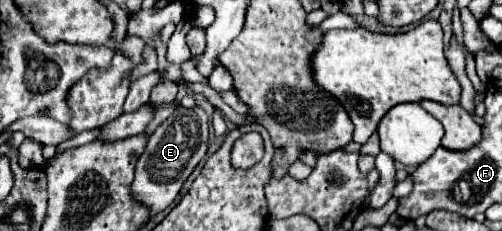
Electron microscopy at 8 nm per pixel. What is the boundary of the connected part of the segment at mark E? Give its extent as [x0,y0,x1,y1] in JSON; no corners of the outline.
[132,107,208,215]

